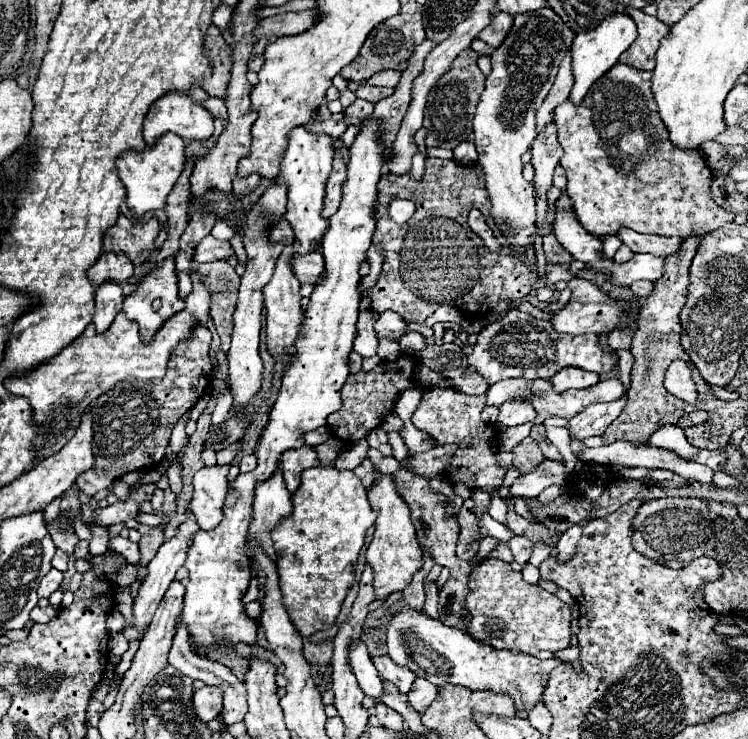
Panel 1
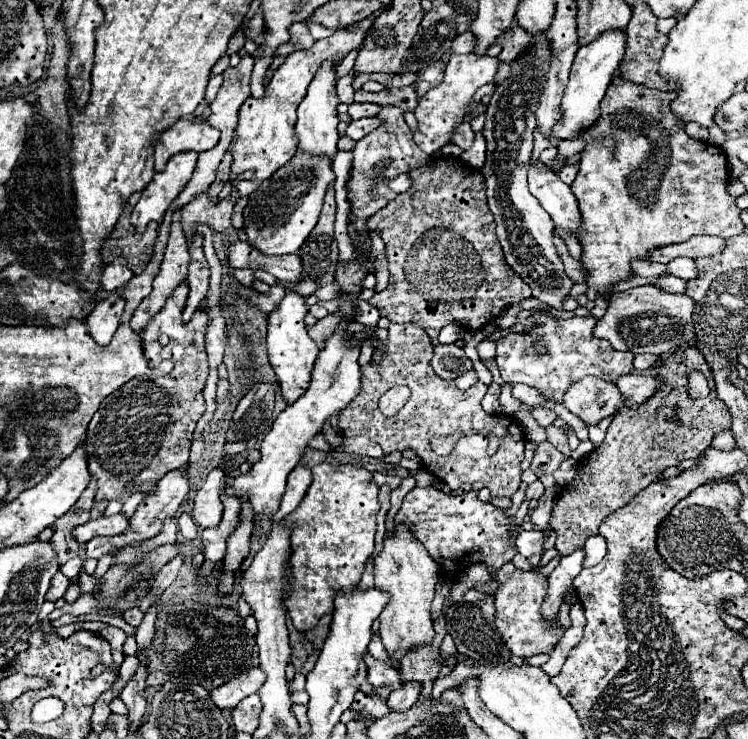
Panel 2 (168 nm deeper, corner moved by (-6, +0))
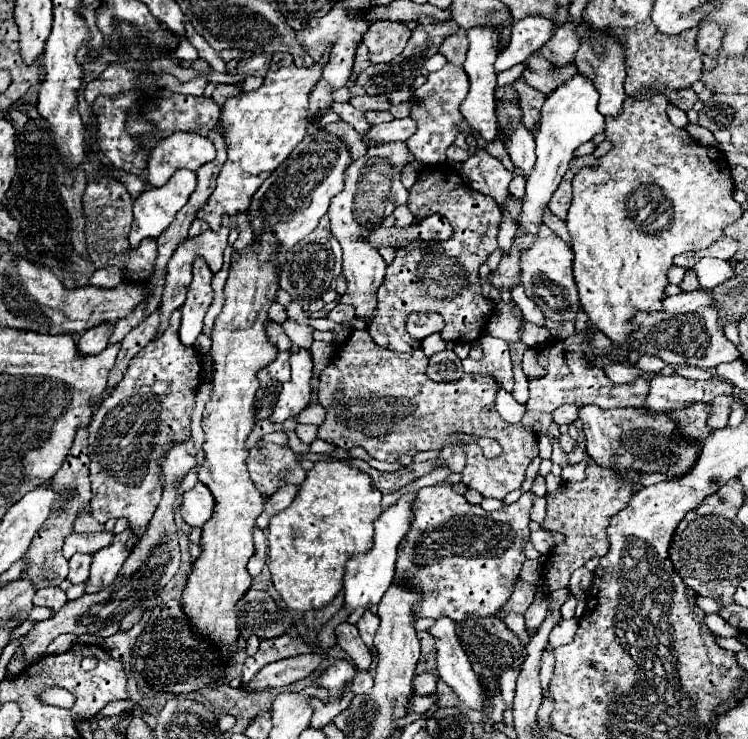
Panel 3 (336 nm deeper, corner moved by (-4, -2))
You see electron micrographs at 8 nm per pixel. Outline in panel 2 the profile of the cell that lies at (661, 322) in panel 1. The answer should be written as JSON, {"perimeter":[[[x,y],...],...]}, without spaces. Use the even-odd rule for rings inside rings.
{"perimeter":[[[696,347],[662,353],[656,361],[656,369],[656,379],[662,379],[662,387],[642,405],[616,411],[602,445],[578,461],[576,477],[560,491],[550,519],[550,527],[558,533],[556,549],[560,555],[570,555],[570,551],[584,547],[584,539],[598,535],[598,525],[610,513],[624,507],[638,491],[658,481],[666,467],[678,465],[684,459],[696,459],[708,449],[714,435],[732,427],[730,411],[726,403],[716,397],[712,371]],[[690,369],[702,369],[708,377],[710,395],[706,399],[688,397],[686,377]]]}

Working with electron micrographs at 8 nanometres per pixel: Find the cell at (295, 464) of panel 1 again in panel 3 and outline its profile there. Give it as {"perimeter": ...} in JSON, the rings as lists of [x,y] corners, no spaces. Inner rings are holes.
{"perimeter":[[[284,485],[284,489],[278,489],[278,491],[268,499],[264,511],[258,515],[256,525],[258,525],[260,529],[266,529],[270,517],[276,515],[276,513],[280,513],[280,511],[284,511],[284,509],[294,501],[296,493],[298,493],[298,487],[294,487],[294,485]]]}

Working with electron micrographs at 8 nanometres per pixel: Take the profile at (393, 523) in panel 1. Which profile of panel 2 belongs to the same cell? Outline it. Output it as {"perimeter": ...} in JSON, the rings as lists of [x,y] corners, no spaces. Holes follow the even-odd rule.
{"perimeter":[[[394,523],[394,531],[384,539],[384,547],[382,551],[374,557],[374,581],[376,581],[376,589],[390,593],[390,601],[386,603],[386,607],[382,609],[378,621],[380,621],[380,637],[382,643],[386,647],[386,651],[390,653],[392,659],[402,659],[404,651],[420,645],[420,643],[430,643],[434,639],[434,627],[432,627],[432,615],[430,615],[430,603],[434,599],[434,585],[438,583],[438,579],[442,577],[442,567],[428,555],[426,547],[422,547],[422,543],[412,535],[410,527],[404,527],[404,523]]]}

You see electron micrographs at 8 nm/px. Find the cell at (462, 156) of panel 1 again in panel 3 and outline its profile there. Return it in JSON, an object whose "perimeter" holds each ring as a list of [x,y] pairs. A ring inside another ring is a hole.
{"perimeter":[[[474,27],[468,31],[468,39],[470,39],[470,49],[464,61],[464,71],[470,79],[470,91],[464,99],[464,103],[460,105],[460,113],[464,117],[464,121],[474,127],[486,143],[494,141],[496,133],[498,133],[498,119],[496,119],[496,99],[494,99],[494,89],[496,89],[496,71],[494,71],[494,61],[498,55],[498,33],[492,27]]]}

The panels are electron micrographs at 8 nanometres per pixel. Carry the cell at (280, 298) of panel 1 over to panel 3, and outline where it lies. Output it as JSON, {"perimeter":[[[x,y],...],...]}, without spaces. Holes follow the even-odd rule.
{"perimeter":[[[308,351],[292,353],[292,379],[284,383],[282,393],[272,409],[272,423],[284,423],[290,417],[296,417],[310,403],[310,375],[312,375],[312,357]]]}

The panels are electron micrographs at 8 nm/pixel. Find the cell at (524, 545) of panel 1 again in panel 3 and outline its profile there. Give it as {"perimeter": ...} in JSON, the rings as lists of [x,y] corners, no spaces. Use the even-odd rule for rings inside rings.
{"perimeter":[[[538,529],[538,531],[534,531],[532,535],[530,535],[530,541],[534,543],[534,547],[536,547],[536,551],[540,553],[540,555],[548,555],[548,553],[552,553],[552,549],[554,549],[554,537],[548,533],[548,531],[544,531],[544,529]]]}

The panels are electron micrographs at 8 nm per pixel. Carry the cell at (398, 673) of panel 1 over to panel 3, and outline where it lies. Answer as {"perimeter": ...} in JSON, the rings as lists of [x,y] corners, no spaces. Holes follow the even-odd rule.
{"perimeter":[[[366,611],[366,613],[358,619],[358,623],[356,623],[356,627],[358,627],[358,631],[360,631],[360,637],[362,637],[362,641],[364,641],[368,647],[374,647],[372,639],[374,639],[374,633],[376,633],[378,625],[380,625],[378,615],[372,613],[372,611]]]}

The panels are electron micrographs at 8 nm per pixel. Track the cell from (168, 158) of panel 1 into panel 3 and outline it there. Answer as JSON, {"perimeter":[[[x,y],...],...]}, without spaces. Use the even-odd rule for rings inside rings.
{"perimeter":[[[180,169],[180,173],[174,173],[166,185],[162,185],[158,189],[152,187],[152,189],[140,193],[140,197],[134,201],[134,223],[132,223],[132,229],[128,235],[130,245],[136,249],[140,245],[140,241],[146,237],[158,239],[160,233],[174,221],[176,213],[186,205],[186,201],[194,189],[196,189],[196,173],[192,173],[188,169],[186,171]]]}

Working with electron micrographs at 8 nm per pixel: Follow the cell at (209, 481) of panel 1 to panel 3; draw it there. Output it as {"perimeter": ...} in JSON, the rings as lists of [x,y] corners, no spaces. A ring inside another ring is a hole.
{"perimeter":[[[196,483],[188,493],[182,495],[178,509],[186,525],[204,527],[204,521],[208,521],[208,517],[212,515],[214,497],[206,485]]]}

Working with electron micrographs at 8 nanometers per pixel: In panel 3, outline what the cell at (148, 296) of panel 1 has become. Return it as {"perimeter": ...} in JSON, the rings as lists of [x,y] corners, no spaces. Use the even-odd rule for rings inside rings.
{"perimeter":[[[180,309],[170,317],[168,329],[146,345],[132,361],[122,383],[104,399],[90,423],[90,513],[98,523],[126,517],[134,537],[140,539],[162,497],[162,459],[168,449],[190,435],[190,413],[200,385],[200,357],[178,341]]]}

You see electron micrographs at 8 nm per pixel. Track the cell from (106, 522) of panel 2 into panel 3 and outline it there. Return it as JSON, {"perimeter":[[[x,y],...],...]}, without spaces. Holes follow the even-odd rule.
{"perimeter":[[[100,531],[100,533],[70,533],[64,541],[64,557],[70,559],[74,553],[96,553],[98,549],[110,545],[114,539],[112,533]]]}

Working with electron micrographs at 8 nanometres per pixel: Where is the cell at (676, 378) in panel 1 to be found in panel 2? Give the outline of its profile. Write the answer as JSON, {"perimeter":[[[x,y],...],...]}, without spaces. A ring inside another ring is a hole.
{"perimeter":[[[692,371],[690,375],[688,375],[688,395],[692,397],[692,399],[696,399],[696,397],[704,397],[704,395],[708,395],[708,383],[706,383],[706,377],[700,373],[700,371]]]}

